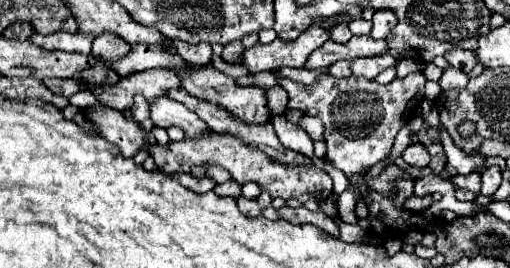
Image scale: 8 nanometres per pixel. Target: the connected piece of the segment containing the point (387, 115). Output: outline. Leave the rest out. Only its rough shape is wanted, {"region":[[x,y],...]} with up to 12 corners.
{"region":[[422,71],[388,85],[276,75],[288,109],[322,119],[346,175],[390,155],[424,99]]}

